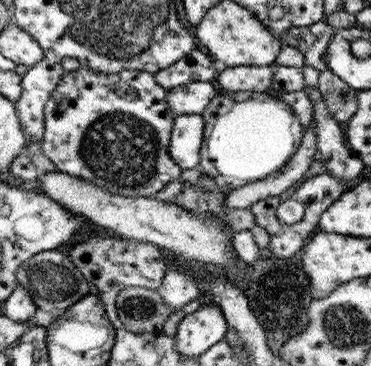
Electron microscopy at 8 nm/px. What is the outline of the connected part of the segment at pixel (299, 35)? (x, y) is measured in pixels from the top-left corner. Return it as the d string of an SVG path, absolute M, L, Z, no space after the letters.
M321 20L307 27L287 29L286 32L277 34L277 37L281 45L293 45L303 53L304 65L315 66L322 72L328 68L327 47L336 30L325 20Z

